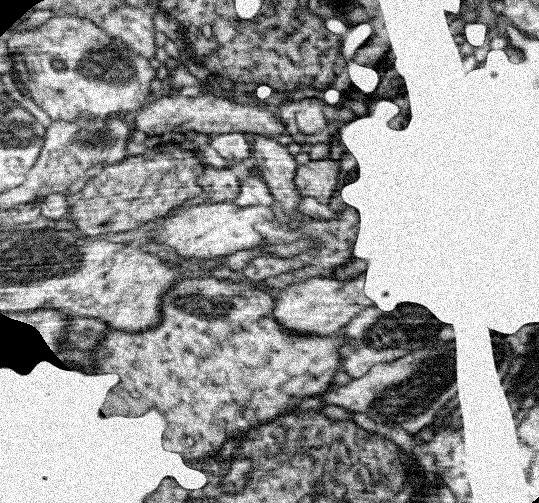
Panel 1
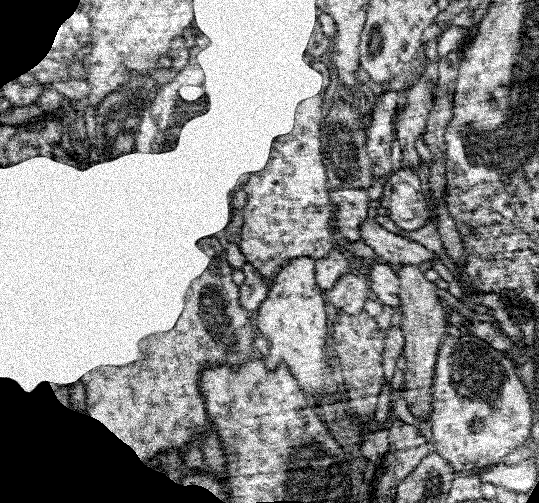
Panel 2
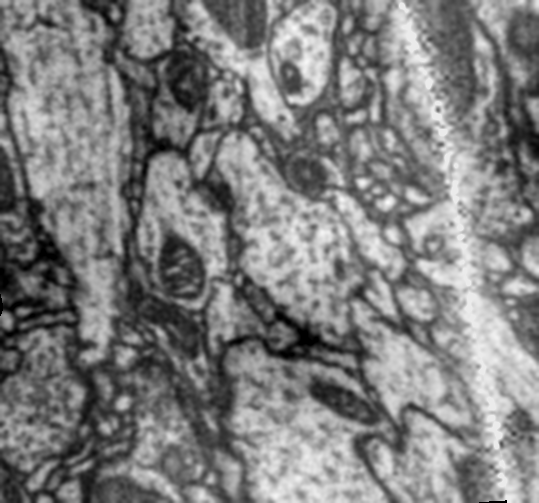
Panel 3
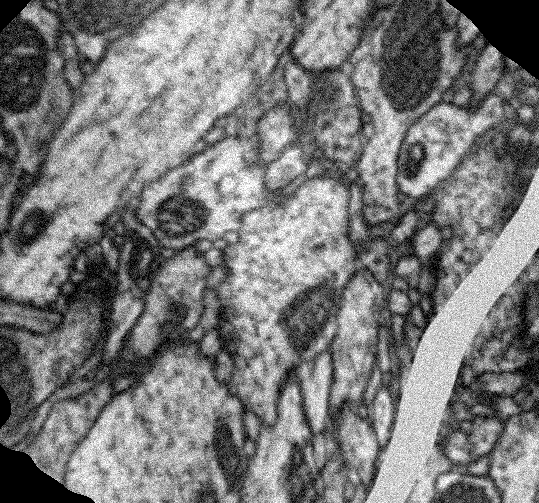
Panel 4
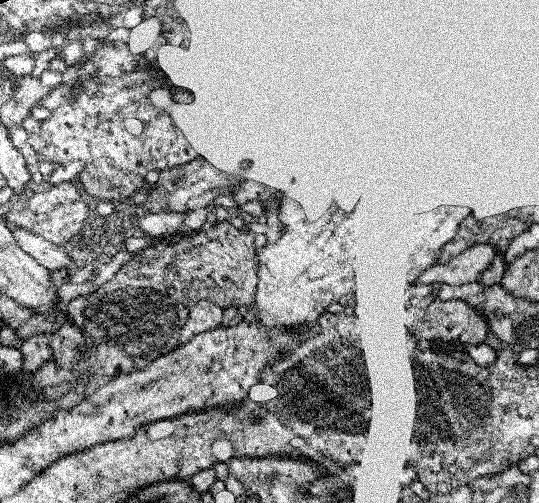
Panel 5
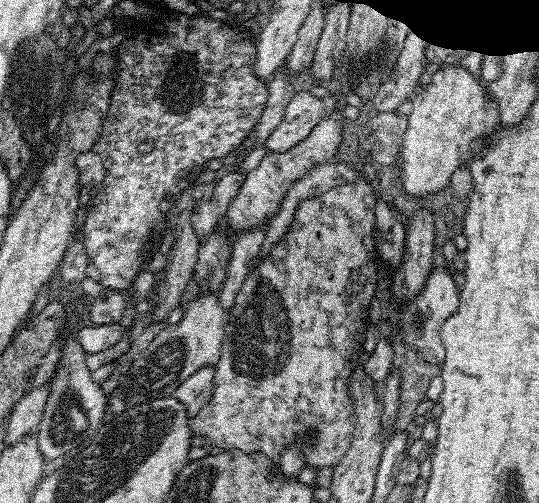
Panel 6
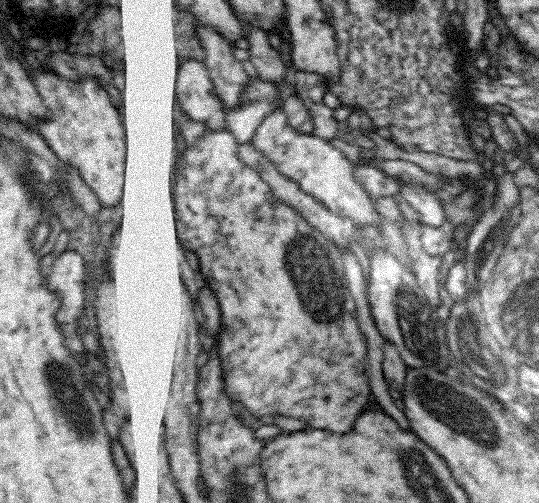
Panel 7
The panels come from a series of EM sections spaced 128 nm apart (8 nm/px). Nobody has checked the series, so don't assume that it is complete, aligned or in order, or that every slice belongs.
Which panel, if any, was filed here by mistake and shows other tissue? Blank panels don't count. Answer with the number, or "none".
5

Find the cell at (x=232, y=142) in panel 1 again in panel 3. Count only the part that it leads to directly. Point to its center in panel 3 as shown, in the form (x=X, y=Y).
(x=440, y=274)

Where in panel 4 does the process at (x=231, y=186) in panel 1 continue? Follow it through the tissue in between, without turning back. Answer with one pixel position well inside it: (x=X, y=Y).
(x=359, y=446)

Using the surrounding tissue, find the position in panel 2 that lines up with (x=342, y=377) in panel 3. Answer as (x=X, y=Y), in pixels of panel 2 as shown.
(x=247, y=323)

